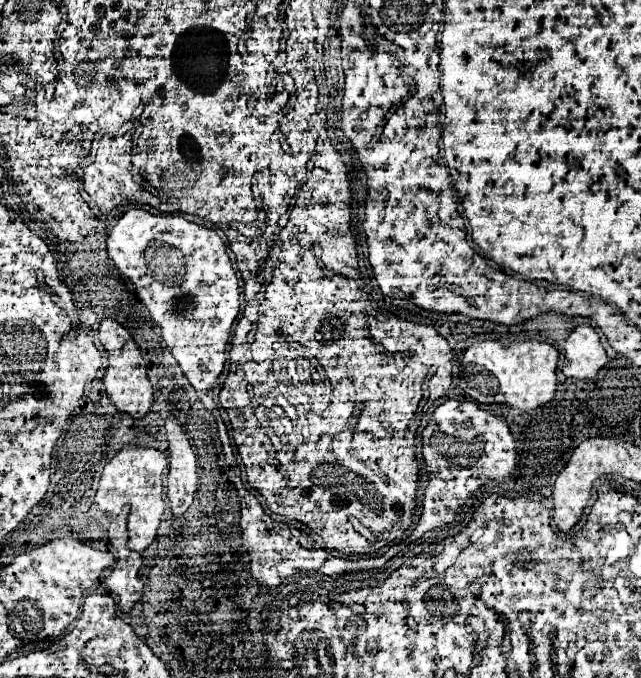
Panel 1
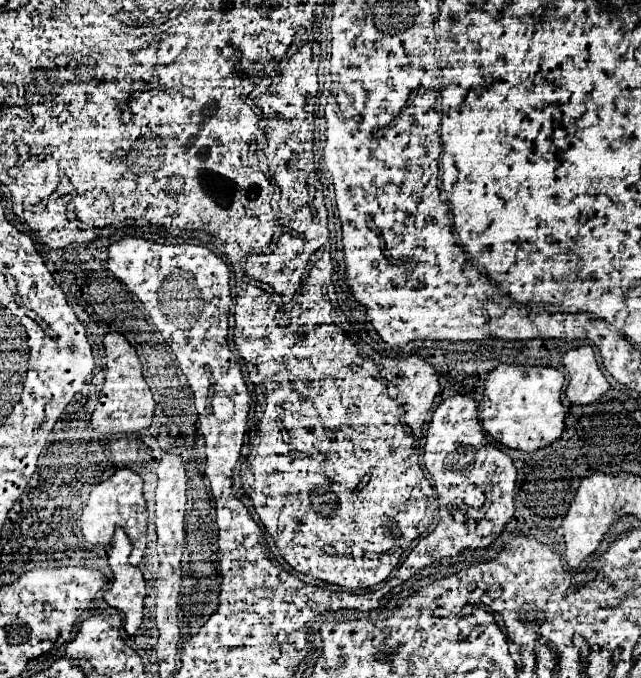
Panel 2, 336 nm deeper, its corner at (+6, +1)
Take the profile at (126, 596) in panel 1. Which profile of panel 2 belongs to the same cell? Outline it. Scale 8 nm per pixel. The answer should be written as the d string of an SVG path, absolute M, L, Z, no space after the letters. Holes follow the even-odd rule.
M126 563L120 569L114 569L114 583L104 593L104 601L126 615L124 629L128 635L135 636L143 621L144 597L146 583L138 567Z

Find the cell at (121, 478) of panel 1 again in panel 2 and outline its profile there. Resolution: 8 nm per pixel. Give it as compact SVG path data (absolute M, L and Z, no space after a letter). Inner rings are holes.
M120 469L116 471L112 477L108 477L106 481L98 483L90 497L88 497L88 505L80 517L80 525L82 525L82 535L86 537L86 541L90 543L100 543L104 547L112 545L112 537L114 537L114 529L122 527L126 531L126 535L130 537L134 549L132 549L132 565L138 565L144 557L144 547L146 547L146 519L148 519L148 511L146 511L146 501L142 495L142 479L130 471L130 469Z

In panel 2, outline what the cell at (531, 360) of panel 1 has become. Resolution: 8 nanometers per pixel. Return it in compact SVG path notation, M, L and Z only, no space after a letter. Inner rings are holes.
M498 365L494 371L488 373L486 377L486 391L484 391L484 401L482 401L482 425L490 433L490 437L508 447L508 449L518 449L524 453L534 453L556 439L562 437L564 431L564 417L566 411L562 407L562 385L564 385L564 375L554 369L554 367L526 367L526 365Z

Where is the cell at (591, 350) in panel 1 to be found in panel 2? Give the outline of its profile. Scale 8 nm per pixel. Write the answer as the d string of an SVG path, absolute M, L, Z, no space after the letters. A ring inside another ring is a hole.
M582 345L566 351L562 365L570 377L566 387L566 397L570 399L570 403L574 405L596 403L610 389L606 377L602 375L596 363L592 347Z

